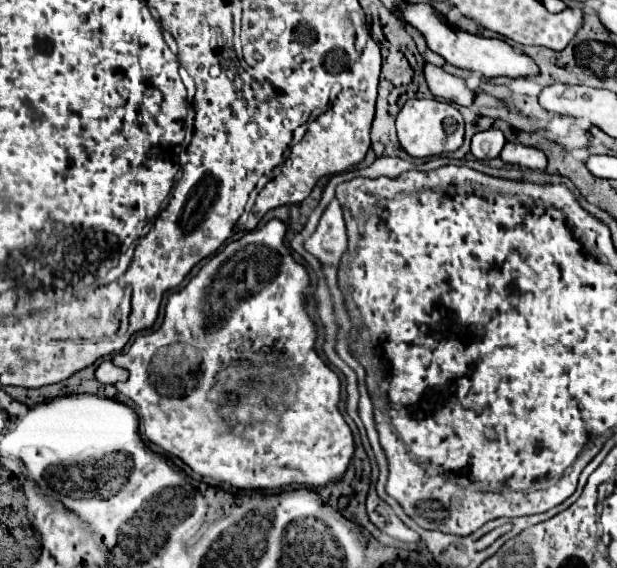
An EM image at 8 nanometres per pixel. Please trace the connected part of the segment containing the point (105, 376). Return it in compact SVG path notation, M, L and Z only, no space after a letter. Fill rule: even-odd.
M103 361L97 371L95 371L95 377L99 383L109 383L109 385L115 385L119 381L127 381L127 371L113 365L111 361Z

